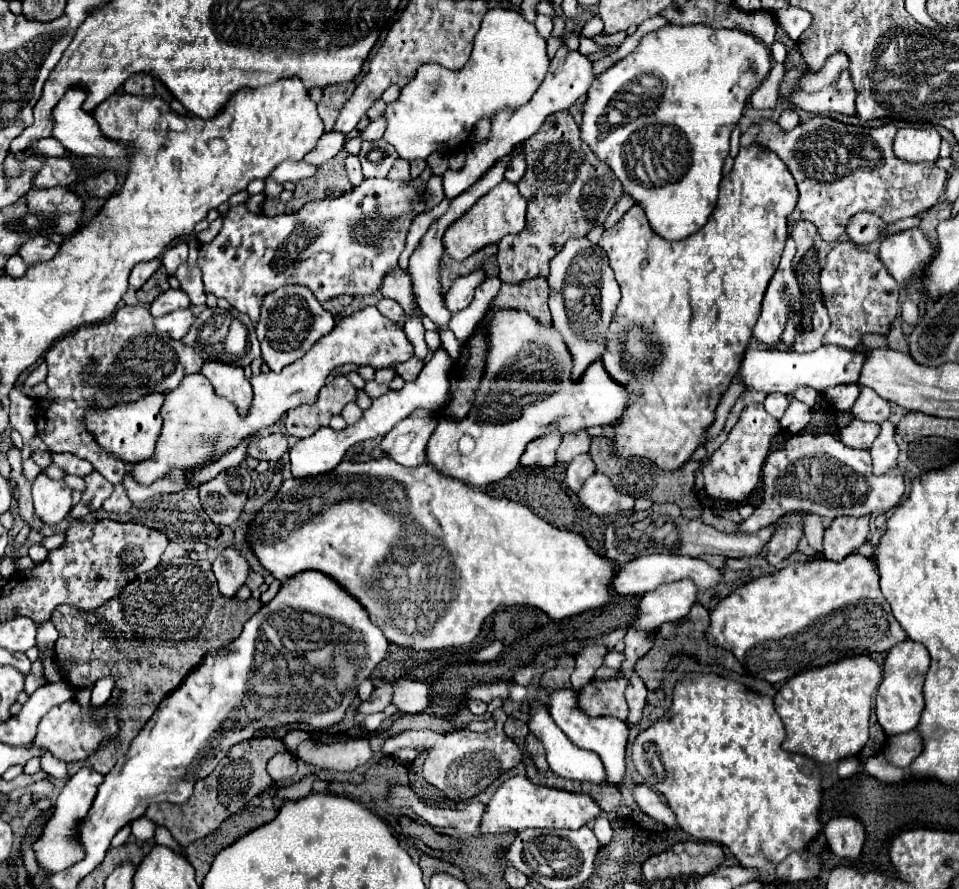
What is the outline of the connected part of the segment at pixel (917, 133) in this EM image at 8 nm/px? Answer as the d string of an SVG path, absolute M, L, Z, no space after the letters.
M900 128L894 138L894 154L908 162L934 162L938 158L938 148L940 134L933 128Z

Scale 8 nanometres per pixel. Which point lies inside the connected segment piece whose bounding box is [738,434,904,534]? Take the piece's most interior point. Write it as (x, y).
(819, 474)

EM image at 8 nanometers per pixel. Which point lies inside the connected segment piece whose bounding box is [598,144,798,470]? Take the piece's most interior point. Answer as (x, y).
(696, 300)

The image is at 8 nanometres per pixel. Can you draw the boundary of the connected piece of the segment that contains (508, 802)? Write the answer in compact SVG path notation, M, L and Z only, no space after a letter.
M512 776L490 798L482 820L482 832L508 832L524 828L580 828L602 816L602 808L588 794L566 792L530 782L526 776Z

